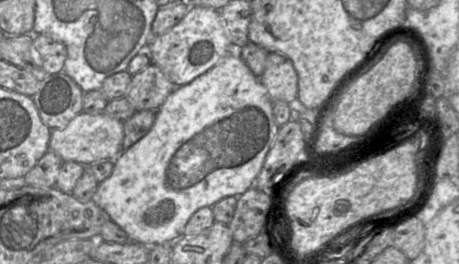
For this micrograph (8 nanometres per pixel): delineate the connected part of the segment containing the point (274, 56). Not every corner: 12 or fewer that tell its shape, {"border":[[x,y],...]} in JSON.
{"border":[[268,53],[260,81],[272,101],[296,104],[298,76],[283,53]]}

